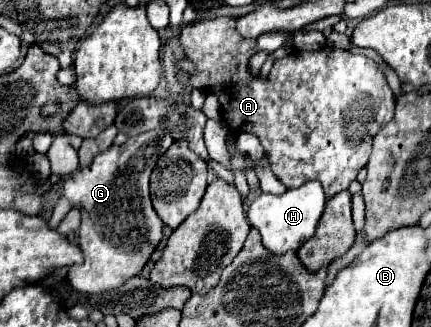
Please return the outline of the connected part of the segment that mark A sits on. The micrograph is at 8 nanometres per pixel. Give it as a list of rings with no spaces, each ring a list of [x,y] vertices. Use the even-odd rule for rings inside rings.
[[[231,16],[199,20],[183,26],[181,42],[187,50],[187,58],[193,60],[199,70],[199,74],[191,78],[191,86],[213,92],[221,98],[223,120],[233,132],[253,132],[261,140],[275,176],[287,188],[297,188],[309,180],[317,180],[323,184],[327,198],[347,190],[351,180],[355,180],[357,172],[369,160],[373,136],[393,118],[395,96],[383,70],[367,56],[355,56],[333,46],[323,46],[311,52],[291,50],[287,56],[277,58],[267,80],[261,80],[259,76],[253,76],[249,68],[249,56],[255,42],[247,42],[237,34],[235,18]]]

